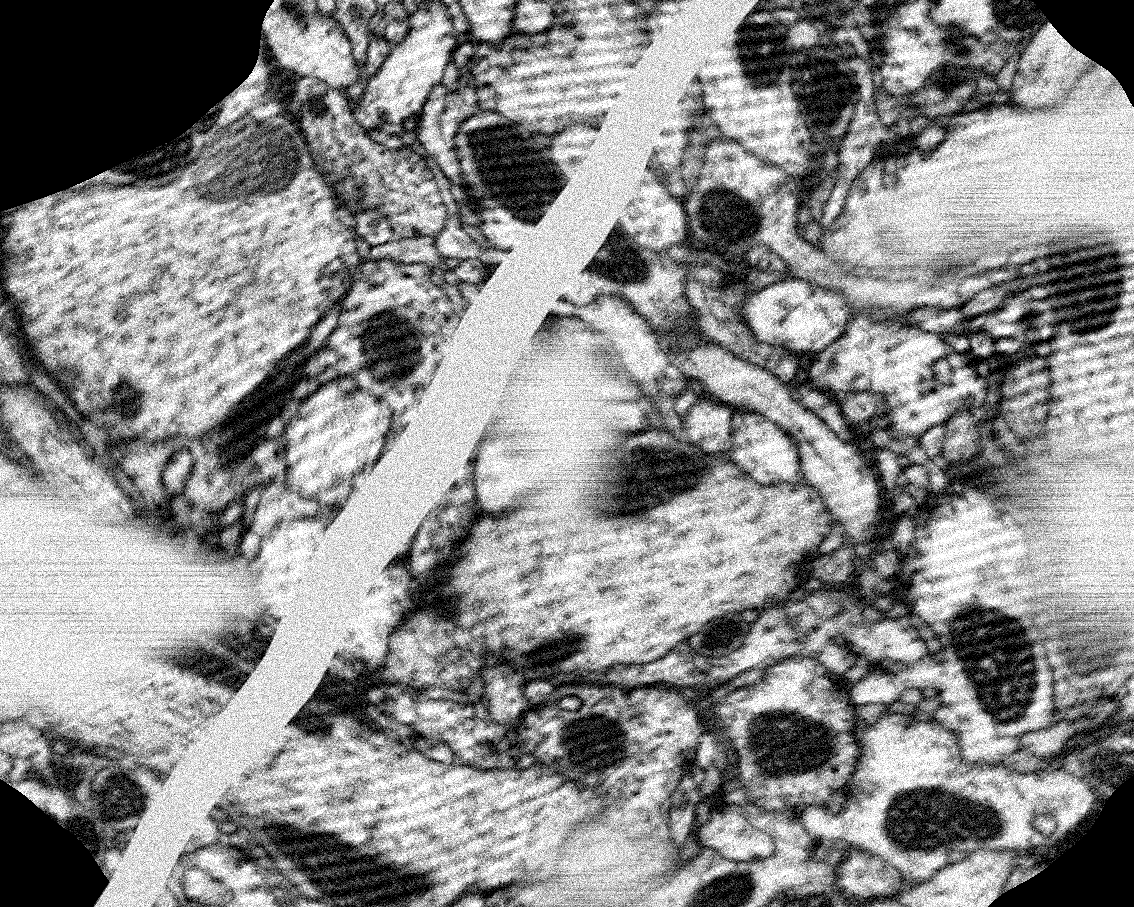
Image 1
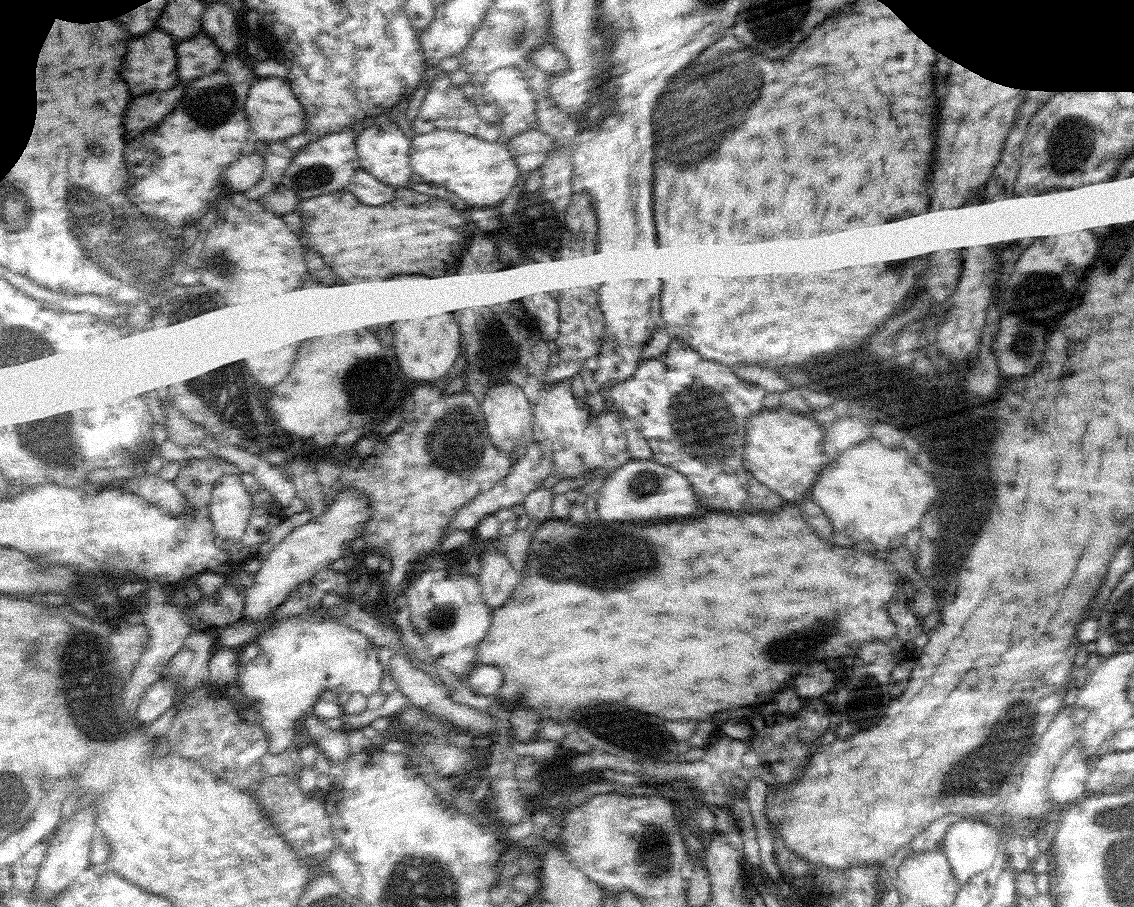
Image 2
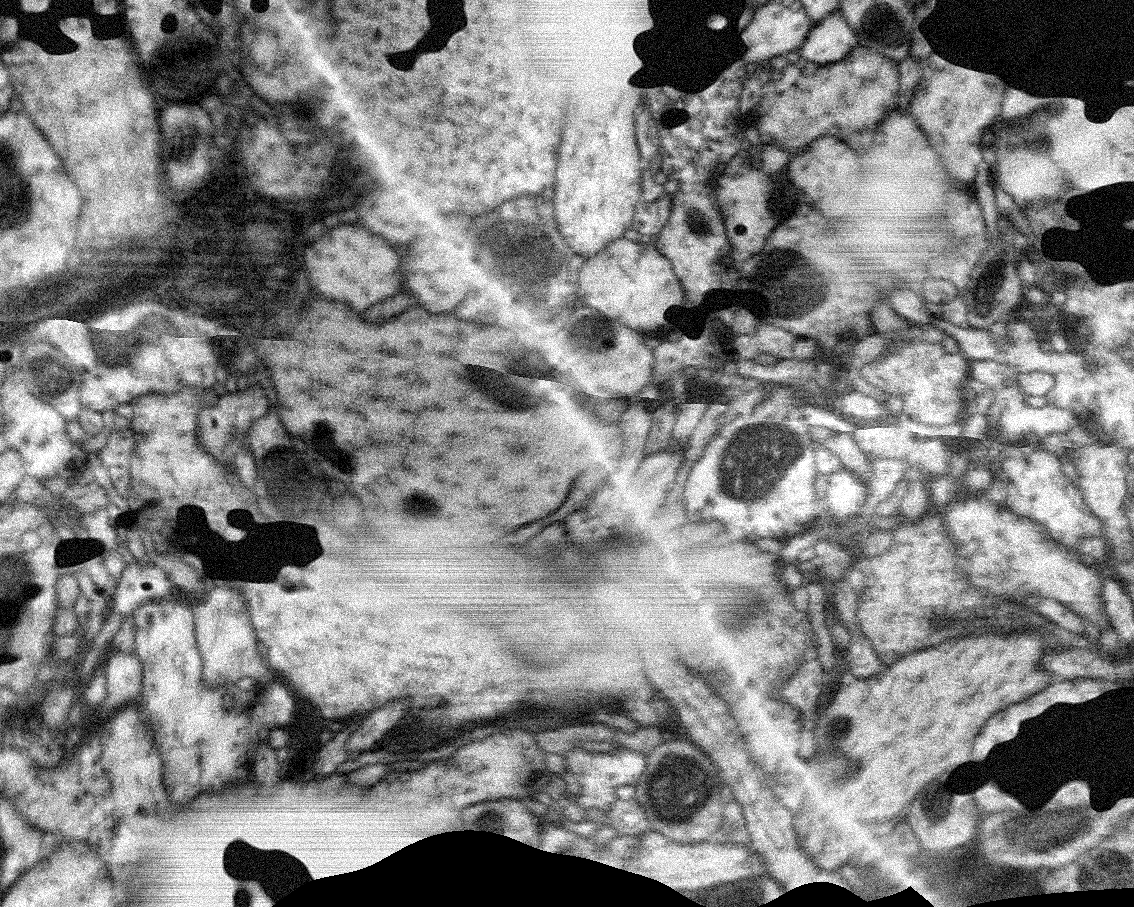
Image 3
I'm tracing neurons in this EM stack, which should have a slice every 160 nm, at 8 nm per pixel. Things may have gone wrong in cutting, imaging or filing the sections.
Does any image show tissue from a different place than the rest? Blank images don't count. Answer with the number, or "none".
none

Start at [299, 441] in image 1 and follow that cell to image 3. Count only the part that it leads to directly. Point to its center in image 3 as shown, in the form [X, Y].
[440, 276]

